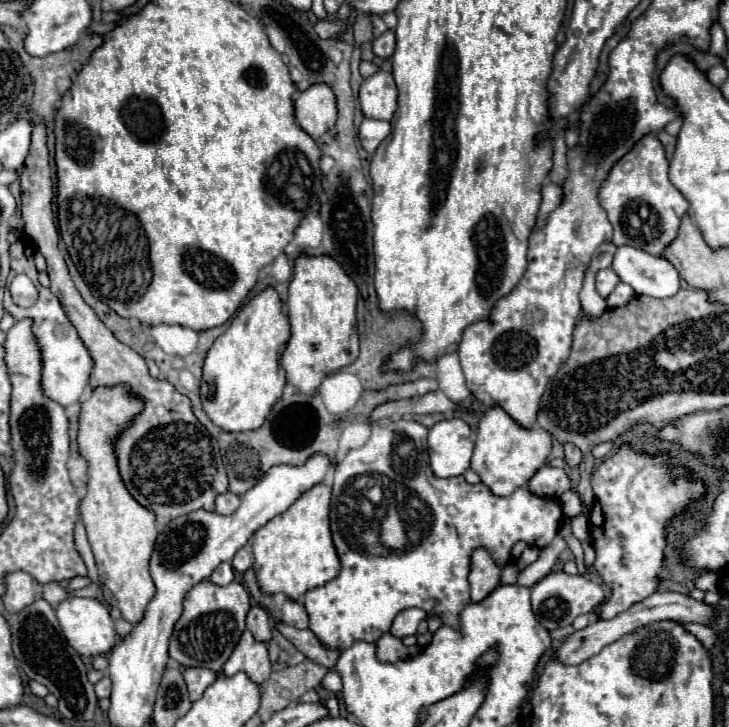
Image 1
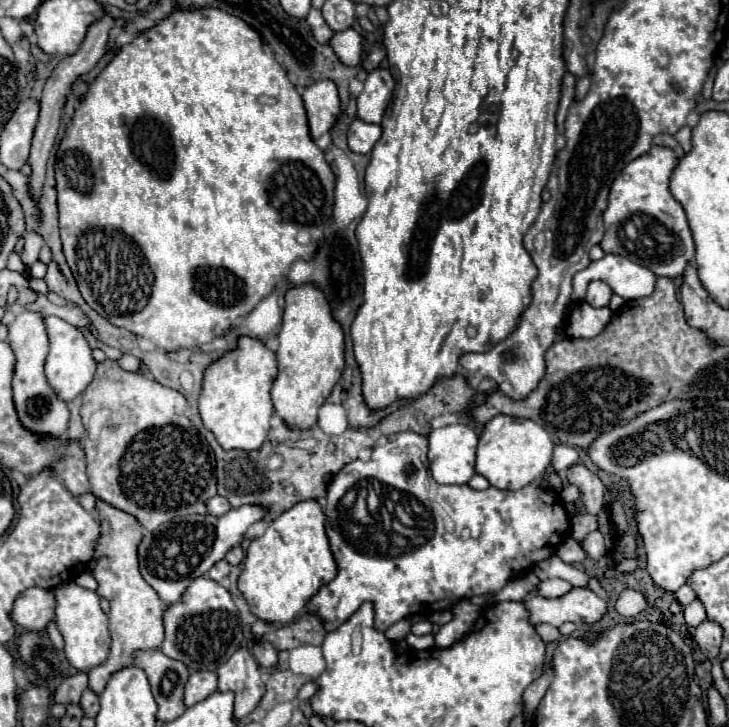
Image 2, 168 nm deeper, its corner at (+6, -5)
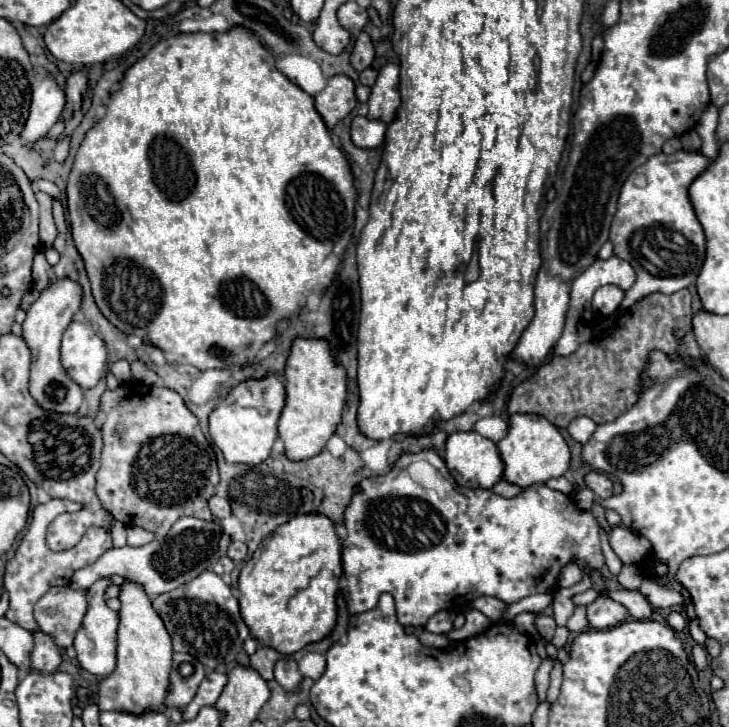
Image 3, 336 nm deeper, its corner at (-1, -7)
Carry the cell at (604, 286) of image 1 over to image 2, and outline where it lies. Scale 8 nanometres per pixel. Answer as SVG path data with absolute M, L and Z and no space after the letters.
M596 280L596 282L590 282L584 300L594 308L602 308L602 306L608 306L610 298L612 298L612 288L606 282Z

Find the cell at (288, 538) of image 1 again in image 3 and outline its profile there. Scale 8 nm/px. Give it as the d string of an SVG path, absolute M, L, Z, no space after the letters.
M303 514L281 524L261 546L253 552L239 576L239 606L245 624L261 644L271 646L283 654L293 654L303 646L325 638L335 626L337 618L337 588L341 580L341 542L333 522L323 514Z

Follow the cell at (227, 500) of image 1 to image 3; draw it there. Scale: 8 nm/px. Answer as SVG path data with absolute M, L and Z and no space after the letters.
M211 496L211 500L209 500L209 508L211 508L213 516L219 518L219 520L231 516L231 506L229 506L229 500L225 500L225 498Z

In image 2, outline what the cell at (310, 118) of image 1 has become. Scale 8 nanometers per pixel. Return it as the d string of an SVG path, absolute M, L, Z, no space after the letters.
M332 80L314 82L304 90L302 98L308 112L310 134L314 140L318 140L332 128L336 116L340 116L340 98L336 84Z

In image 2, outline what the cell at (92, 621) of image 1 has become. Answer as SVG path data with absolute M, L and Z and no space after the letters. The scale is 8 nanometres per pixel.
M66 582L54 588L58 606L56 606L56 624L64 636L64 654L68 662L80 670L88 672L94 666L100 666L110 652L110 634L108 634L108 618L100 608L100 596L96 590L88 590L78 586L76 582Z

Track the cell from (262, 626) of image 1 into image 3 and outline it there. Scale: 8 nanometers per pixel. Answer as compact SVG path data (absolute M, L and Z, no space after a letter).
M281 658L277 660L275 664L275 680L287 688L291 692L291 688L297 688L299 686L299 680L301 680L301 674L297 670L297 664L293 658Z

